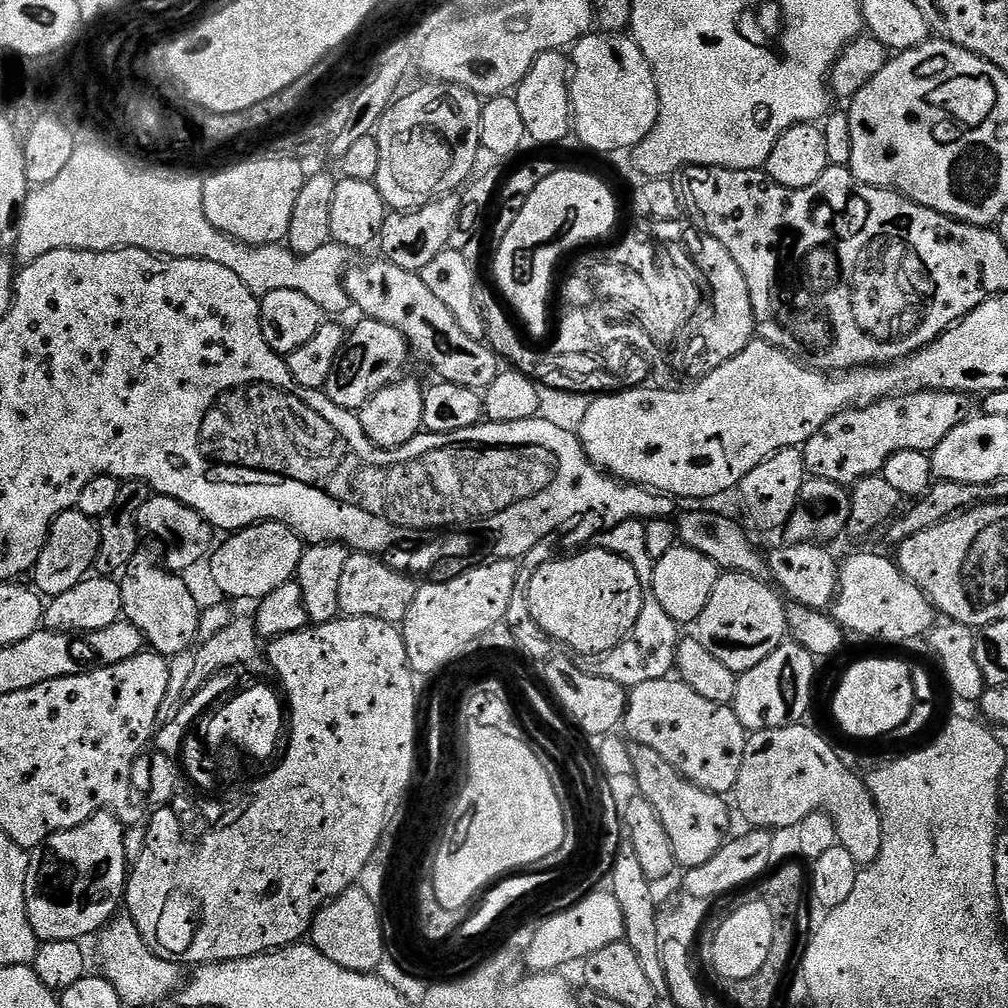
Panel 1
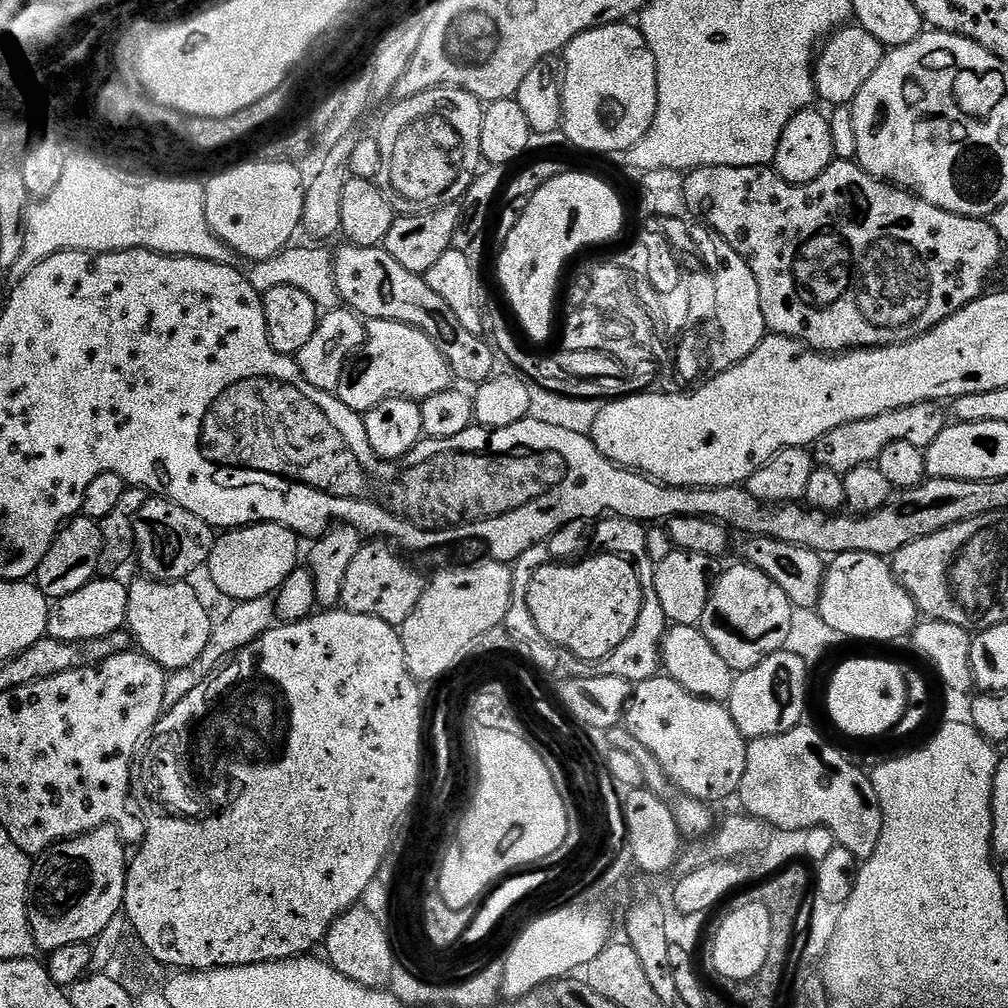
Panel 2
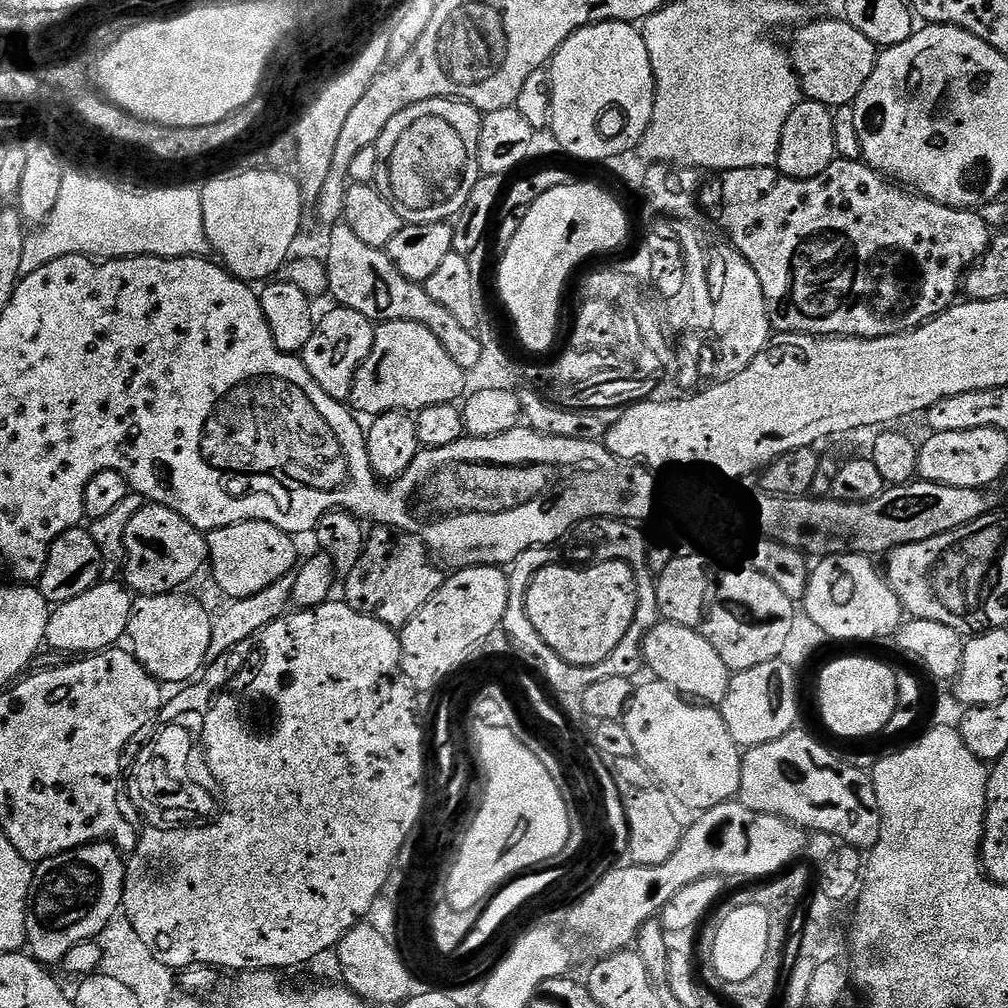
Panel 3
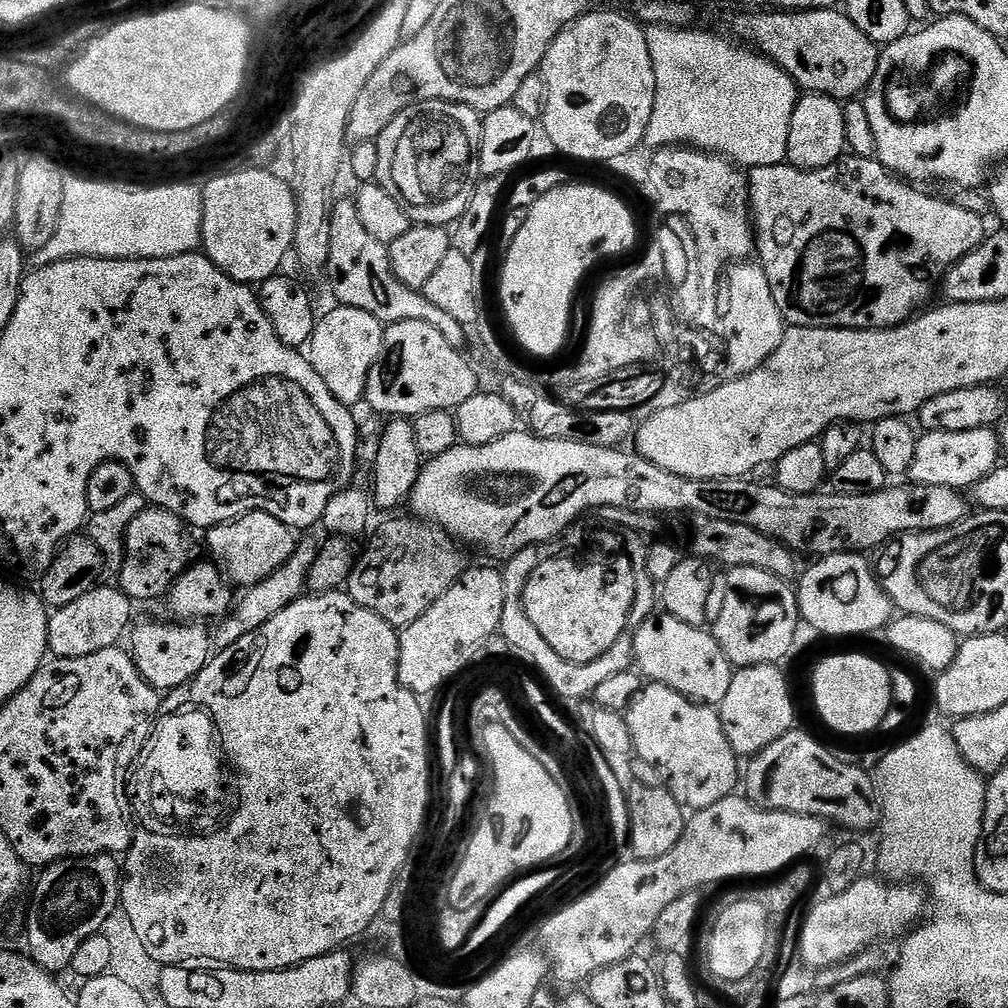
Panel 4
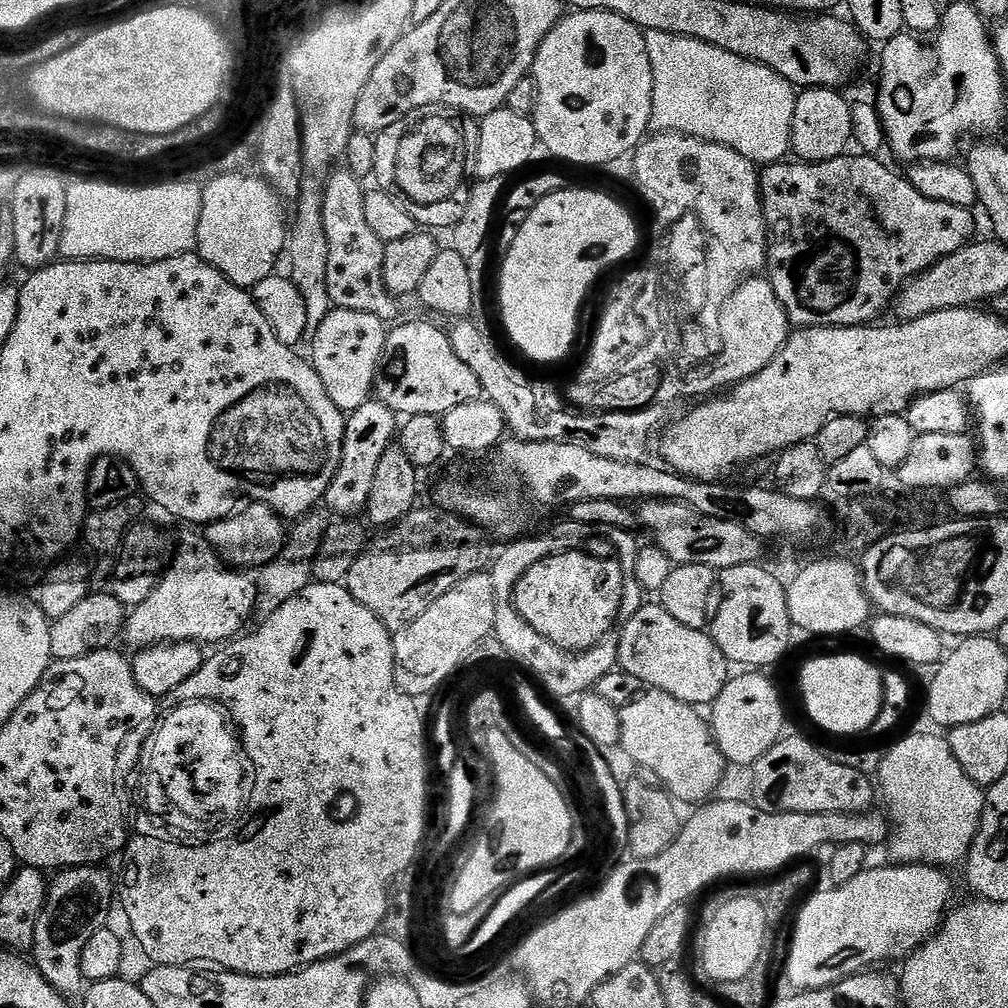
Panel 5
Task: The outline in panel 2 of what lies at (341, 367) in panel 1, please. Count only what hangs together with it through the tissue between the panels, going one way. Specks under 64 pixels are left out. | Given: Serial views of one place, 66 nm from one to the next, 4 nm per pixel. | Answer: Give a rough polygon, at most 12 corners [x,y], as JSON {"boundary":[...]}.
{"boundary":[[370,320],[335,395],[363,414],[453,384],[426,334]]}

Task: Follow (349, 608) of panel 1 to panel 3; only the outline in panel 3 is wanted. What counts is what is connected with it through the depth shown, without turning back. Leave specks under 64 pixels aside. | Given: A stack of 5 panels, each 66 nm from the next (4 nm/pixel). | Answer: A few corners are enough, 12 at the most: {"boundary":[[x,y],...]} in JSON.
{"boundary":[[376,526],[343,599],[407,626],[445,579],[423,540]]}

